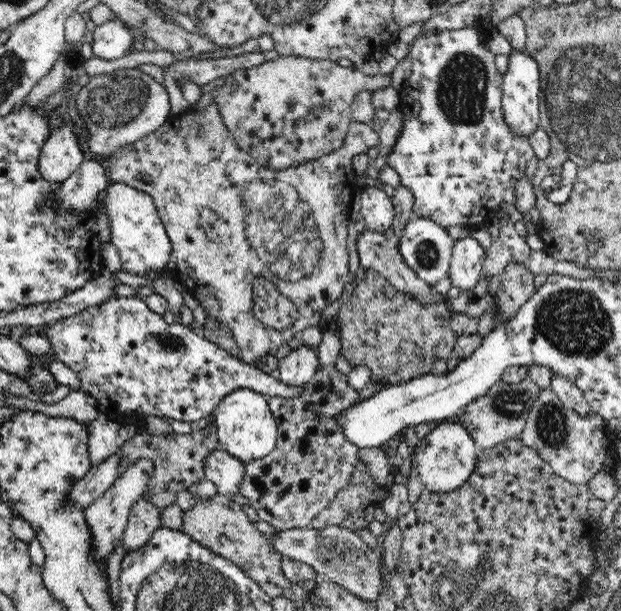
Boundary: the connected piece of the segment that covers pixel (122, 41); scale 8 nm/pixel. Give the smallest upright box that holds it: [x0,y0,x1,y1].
[89,17,134,61]

